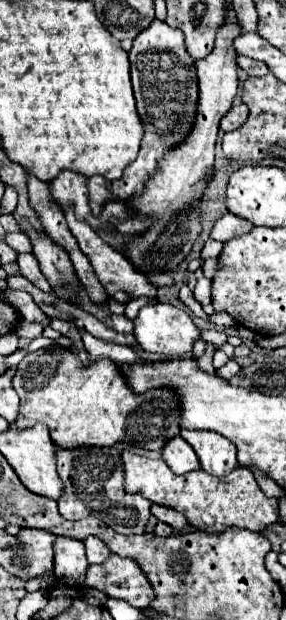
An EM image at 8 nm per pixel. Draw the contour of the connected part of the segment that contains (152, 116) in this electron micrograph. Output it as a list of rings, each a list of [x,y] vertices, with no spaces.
[[[152,20],[152,26],[134,38],[130,50],[130,72],[138,116],[144,126],[144,138],[140,144],[138,158],[126,166],[120,180],[108,186],[106,178],[90,176],[88,178],[88,198],[92,216],[98,216],[104,204],[112,198],[130,200],[144,192],[146,182],[156,174],[158,162],[174,150],[182,140],[186,140],[192,132],[196,110],[198,110],[198,76],[196,76],[196,60],[188,54],[184,44],[184,34],[178,28],[168,26],[162,20]]]

